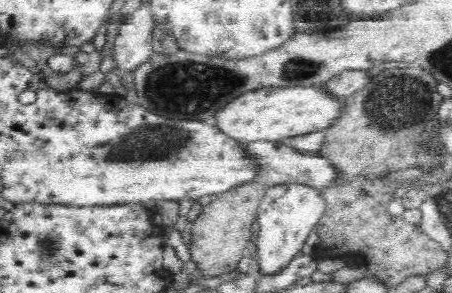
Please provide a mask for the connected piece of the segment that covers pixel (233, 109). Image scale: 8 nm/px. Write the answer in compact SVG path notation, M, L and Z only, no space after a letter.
M275 86L242 92L216 109L213 127L233 141L283 141L313 130L326 129L339 116L339 100L329 98L319 86Z

